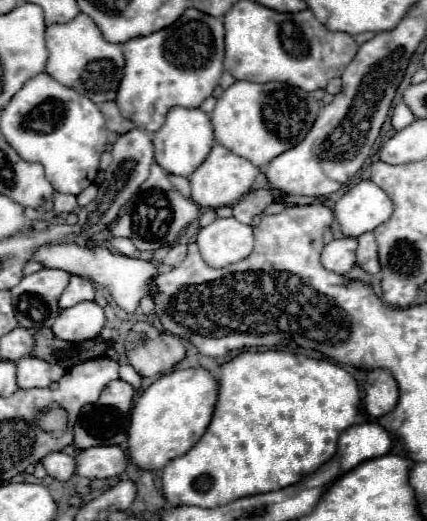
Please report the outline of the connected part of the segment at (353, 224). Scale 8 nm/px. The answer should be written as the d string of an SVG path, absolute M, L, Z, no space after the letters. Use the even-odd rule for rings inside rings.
M362 180L336 202L334 216L344 236L358 238L392 216L392 202L372 180Z

